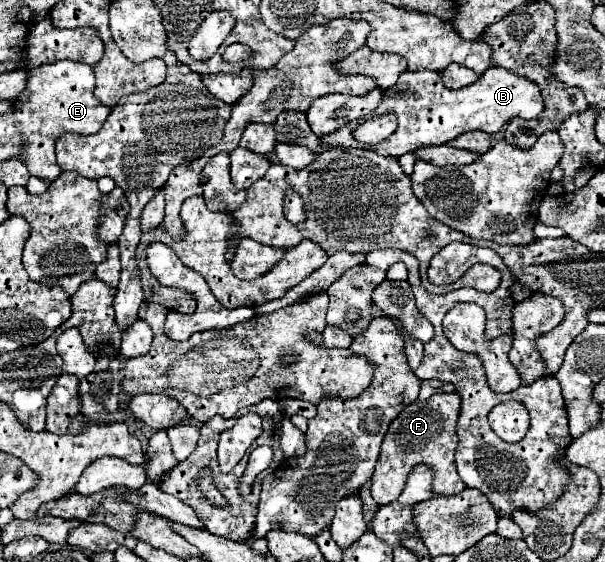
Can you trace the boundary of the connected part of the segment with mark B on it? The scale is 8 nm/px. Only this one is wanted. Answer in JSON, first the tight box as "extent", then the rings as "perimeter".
{"extent":[320,67,542,157],"perimeter":[[[492,67],[480,79],[468,87],[462,87],[458,91],[446,89],[438,77],[436,71],[404,71],[394,87],[383,91],[383,100],[373,116],[380,116],[389,111],[398,115],[398,129],[384,139],[378,145],[364,145],[358,143],[352,137],[352,129],[344,125],[342,129],[322,135],[320,143],[326,147],[362,147],[376,151],[384,157],[402,157],[406,153],[412,153],[420,147],[430,145],[442,145],[450,139],[456,139],[458,135],[466,131],[486,131],[486,133],[498,133],[510,119],[536,119],[542,113],[542,93],[534,81],[510,73],[502,67]]]}

